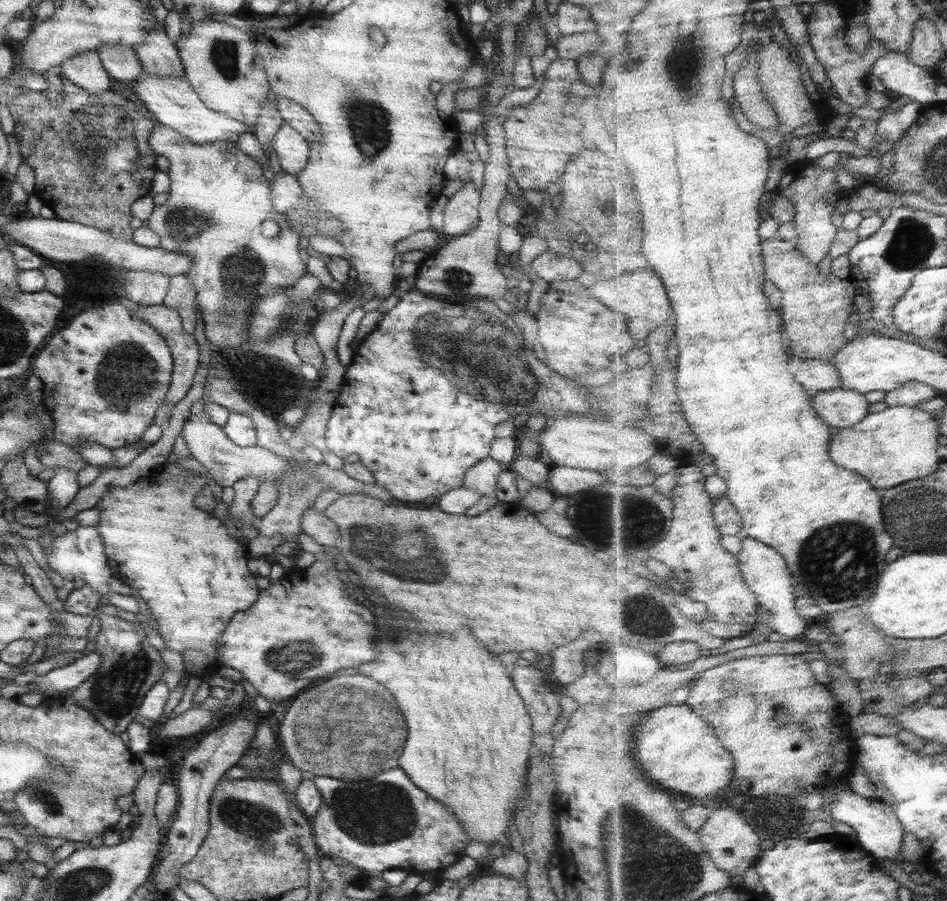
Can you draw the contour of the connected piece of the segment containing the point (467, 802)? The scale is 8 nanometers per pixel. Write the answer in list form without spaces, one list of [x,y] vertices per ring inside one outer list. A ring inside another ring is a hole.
[[[359,582],[353,584],[367,596],[371,610],[375,612],[379,634],[379,658],[357,666],[357,674],[374,680],[393,694],[393,698],[397,698],[395,704],[405,718],[406,737],[397,759],[398,767],[419,790],[437,798],[437,802],[454,814],[467,838],[487,845],[502,844],[509,849],[508,828],[514,822],[520,798],[526,792],[525,762],[531,748],[530,718],[509,680],[510,676],[491,660],[491,654],[465,628],[455,630],[451,636],[443,636],[441,642],[419,638],[413,632],[415,622],[409,616],[389,608],[387,602],[381,602],[377,594],[361,588]],[[399,654],[403,654],[405,660],[401,660]]]

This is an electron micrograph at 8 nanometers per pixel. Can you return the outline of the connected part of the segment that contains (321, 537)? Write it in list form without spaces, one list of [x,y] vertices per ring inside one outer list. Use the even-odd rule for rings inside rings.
[[[309,507],[303,517],[301,517],[301,530],[303,534],[307,534],[311,540],[315,540],[317,544],[325,547],[336,546],[339,542],[338,528],[335,523],[331,522],[322,513],[315,513],[313,507]]]

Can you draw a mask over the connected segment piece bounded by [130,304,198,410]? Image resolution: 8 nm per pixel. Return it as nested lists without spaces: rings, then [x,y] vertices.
[[[162,304],[149,306],[140,305],[137,306],[137,308],[131,309],[130,313],[136,316],[136,318],[140,318],[143,324],[148,324],[153,330],[156,330],[157,334],[161,335],[161,338],[164,339],[165,344],[169,347],[169,352],[172,356],[172,371],[169,386],[161,405],[167,405],[171,410],[172,406],[186,395],[186,390],[189,390],[191,386],[194,369],[198,363],[196,343],[193,336],[182,329],[178,314]]]

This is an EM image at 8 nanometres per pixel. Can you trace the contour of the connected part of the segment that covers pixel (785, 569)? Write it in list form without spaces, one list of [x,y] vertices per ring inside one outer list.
[[[744,537],[743,548],[738,554],[740,559],[741,573],[744,575],[749,587],[758,595],[762,610],[771,612],[770,617],[763,617],[759,623],[771,625],[776,632],[788,638],[797,638],[807,629],[807,619],[799,616],[796,610],[795,586],[793,586],[793,574],[789,572],[789,565],[786,558],[766,542],[761,542],[753,537]]]

